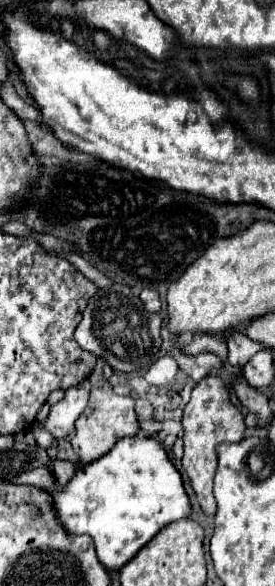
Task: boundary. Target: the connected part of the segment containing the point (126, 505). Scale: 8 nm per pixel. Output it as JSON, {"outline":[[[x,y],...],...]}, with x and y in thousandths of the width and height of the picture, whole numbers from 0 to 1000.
{"outline":[[[447,746],[447,749],[433,749],[396,773],[382,773],[375,780],[360,780],[353,787],[338,787],[309,797],[287,797],[273,814],[258,817],[258,824],[229,838],[193,831],[185,845],[200,848],[200,865],[207,865],[215,886],[229,889],[229,899],[258,913],[302,913],[302,910],[331,913],[345,923],[353,951],[389,971],[440,971],[593,899],[695,879],[695,858],[687,858],[680,841],[673,841],[651,804],[615,787],[600,766],[542,746],[520,746],[520,749]]]}

